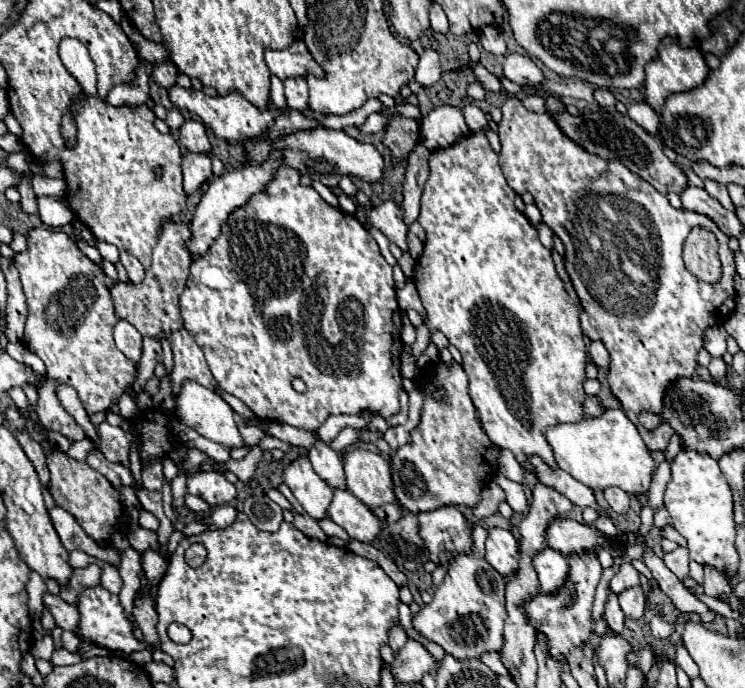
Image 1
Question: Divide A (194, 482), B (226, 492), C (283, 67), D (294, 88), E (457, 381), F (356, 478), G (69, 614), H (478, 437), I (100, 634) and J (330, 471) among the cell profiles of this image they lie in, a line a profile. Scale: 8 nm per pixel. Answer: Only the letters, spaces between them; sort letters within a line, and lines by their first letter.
A B
C
D
E H
F
G
I
J

